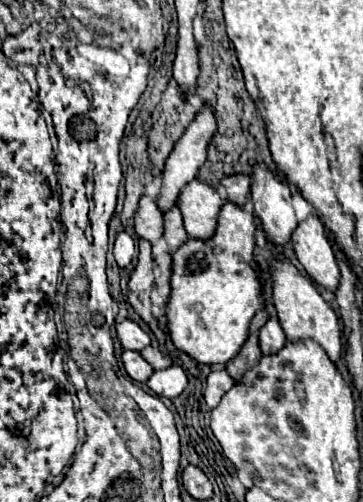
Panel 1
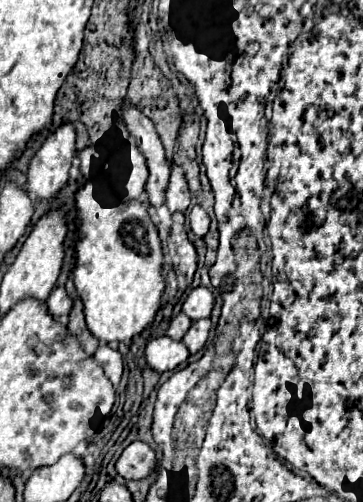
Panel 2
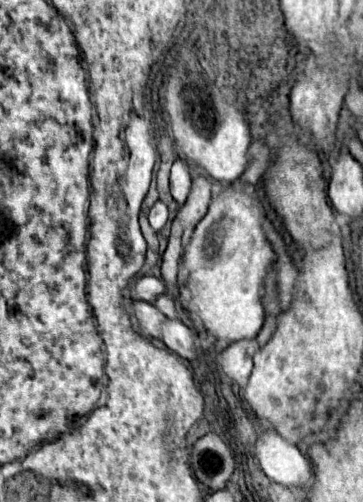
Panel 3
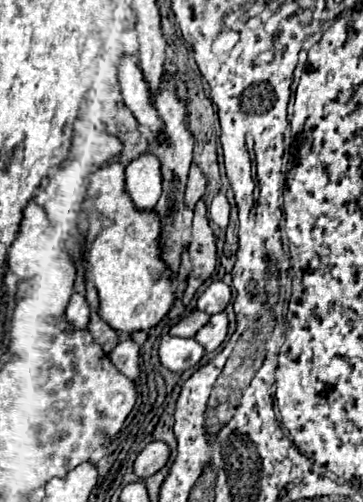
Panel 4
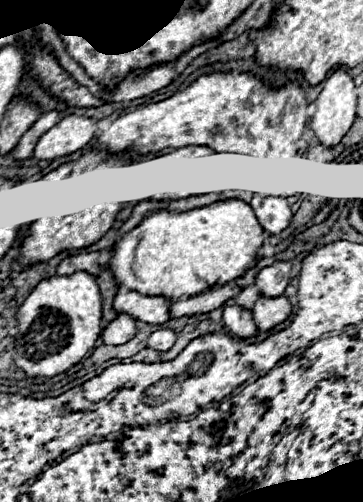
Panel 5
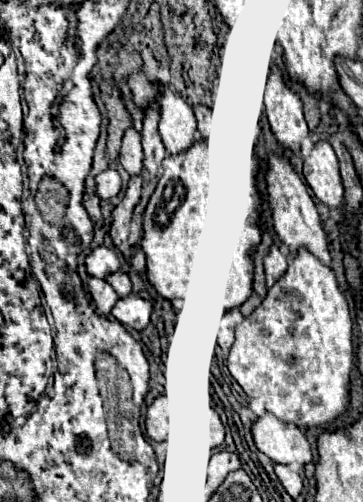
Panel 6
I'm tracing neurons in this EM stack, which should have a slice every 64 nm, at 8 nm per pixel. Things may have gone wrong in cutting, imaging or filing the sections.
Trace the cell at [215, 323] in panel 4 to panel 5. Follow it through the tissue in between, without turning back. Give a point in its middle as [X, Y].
[269, 312]

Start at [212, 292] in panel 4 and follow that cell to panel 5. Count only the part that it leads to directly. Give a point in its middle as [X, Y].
[240, 320]

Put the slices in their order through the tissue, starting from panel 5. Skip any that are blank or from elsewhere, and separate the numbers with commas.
5, 3, 6, 2, 1, 4

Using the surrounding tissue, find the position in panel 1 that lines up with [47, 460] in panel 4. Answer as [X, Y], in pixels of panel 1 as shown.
[306, 498]

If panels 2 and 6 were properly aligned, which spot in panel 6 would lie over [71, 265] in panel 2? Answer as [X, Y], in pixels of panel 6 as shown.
[268, 230]

